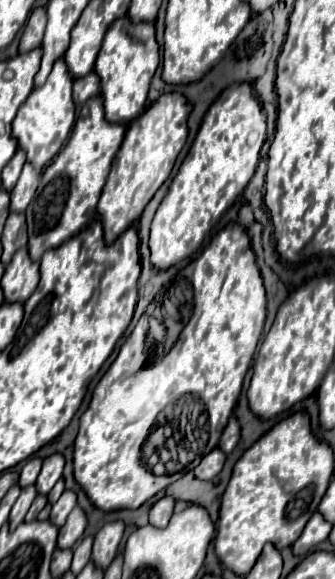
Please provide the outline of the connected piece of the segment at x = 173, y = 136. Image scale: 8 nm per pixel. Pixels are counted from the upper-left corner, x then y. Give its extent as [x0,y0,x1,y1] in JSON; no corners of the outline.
[98,93,192,245]

